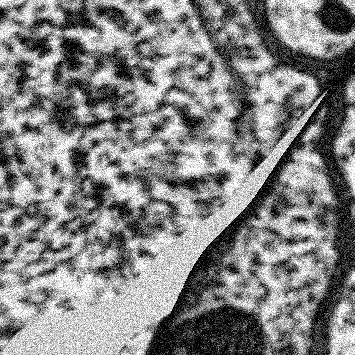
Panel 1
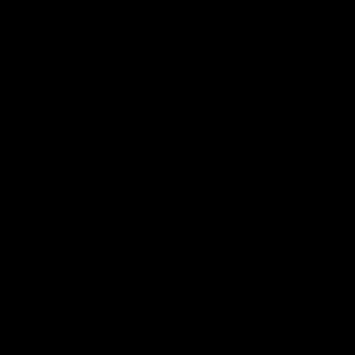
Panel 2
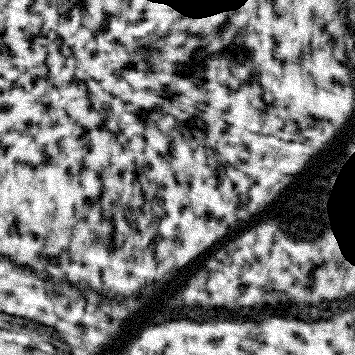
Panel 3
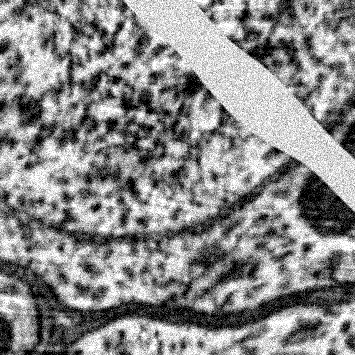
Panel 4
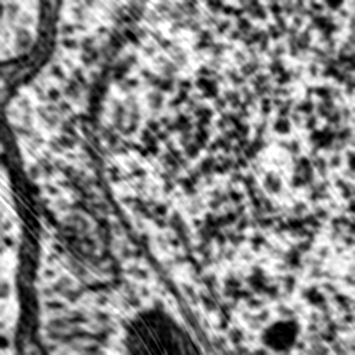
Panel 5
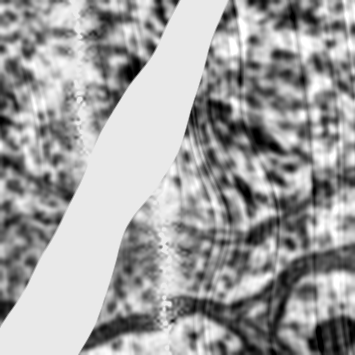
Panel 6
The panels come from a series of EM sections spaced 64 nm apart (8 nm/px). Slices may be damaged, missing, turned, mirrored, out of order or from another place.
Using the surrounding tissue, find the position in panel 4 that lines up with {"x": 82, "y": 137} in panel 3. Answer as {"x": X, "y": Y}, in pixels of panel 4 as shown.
{"x": 125, "y": 104}

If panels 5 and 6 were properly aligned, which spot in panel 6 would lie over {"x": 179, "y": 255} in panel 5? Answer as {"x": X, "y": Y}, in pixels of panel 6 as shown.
{"x": 51, "y": 155}

